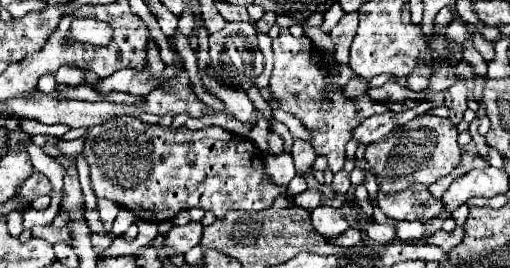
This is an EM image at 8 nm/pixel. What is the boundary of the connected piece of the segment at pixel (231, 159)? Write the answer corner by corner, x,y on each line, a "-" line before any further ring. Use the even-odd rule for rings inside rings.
123,116
107,124
89,128
83,146
83,156
91,166
91,186
95,196
109,198
115,204
137,212
139,220
167,222
181,210
203,208
211,210
217,218
223,218
229,210
263,210
273,204
277,196
285,192
285,186
275,186
263,176
263,154
245,136
227,132
219,126
207,126
203,130
179,130
143,124
137,118

